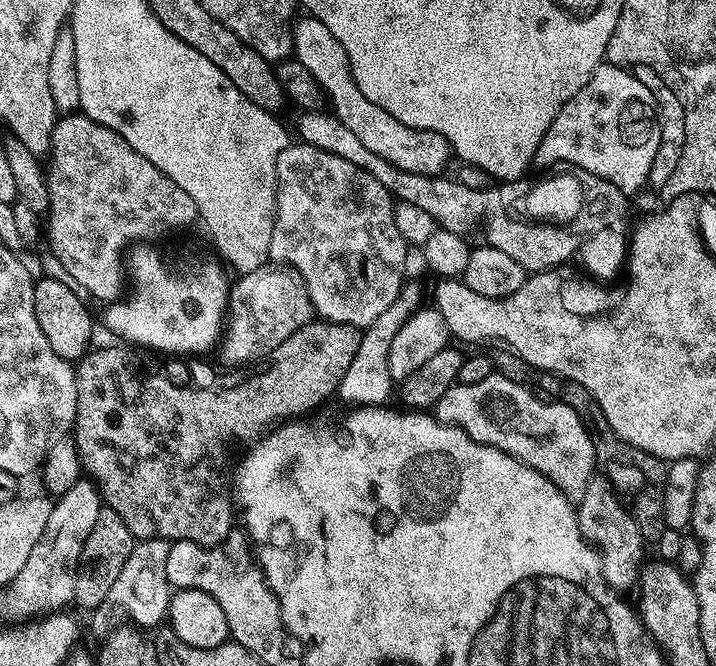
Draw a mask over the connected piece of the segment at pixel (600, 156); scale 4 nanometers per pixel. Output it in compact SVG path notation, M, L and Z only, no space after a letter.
M601 63L600 67L594 70L594 74L581 88L576 89L574 98L570 98L560 107L560 113L554 118L554 122L546 130L546 134L542 138L542 142L536 151L535 163L539 164L573 164L573 169L580 172L589 172L594 174L600 180L608 180L615 188L622 190L625 196L635 197L635 192L640 192L646 188L648 184L648 175L650 174L650 162L654 162L654 154L658 154L658 146L660 145L660 122L658 119L658 109L656 107L656 99L654 94L650 94L650 90L646 90L646 86L642 86L642 82L638 82L638 78L627 67Z

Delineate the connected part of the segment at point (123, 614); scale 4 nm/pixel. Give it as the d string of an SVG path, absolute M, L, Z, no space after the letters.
M141 540L133 543L130 558L126 558L126 566L122 566L117 581L110 586L106 601L91 613L94 631L110 634L130 621L127 620L128 616L137 629L152 630L167 617L170 599L170 585L166 578L168 546L167 540Z

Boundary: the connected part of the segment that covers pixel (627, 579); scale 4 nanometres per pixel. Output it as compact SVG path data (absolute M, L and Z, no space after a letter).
M594 474L590 482L586 482L586 494L578 502L576 517L584 539L600 553L600 565L609 586L617 590L625 590L624 588L630 587L631 584L633 587L637 583L638 571L642 566L640 555L644 552L646 541L641 536L631 511L607 476Z

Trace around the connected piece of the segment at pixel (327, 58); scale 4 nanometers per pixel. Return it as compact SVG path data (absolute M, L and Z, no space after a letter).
M304 14L301 17L300 21L297 19L291 25L292 56L298 62L302 62L302 66L306 66L306 70L310 72L314 82L324 93L327 103L329 105L332 103L330 105L332 115L337 116L342 126L348 127L368 149L378 154L378 158L386 158L386 162L398 166L398 170L410 170L410 174L426 174L427 176L441 175L448 164L448 156L450 160L450 149L446 140L442 138L442 134L406 126L398 118L394 118L394 114L386 114L382 106L374 106L374 102L370 102L370 98L366 98L366 94L358 90L358 82L354 82L350 62L346 58L346 50L342 50L342 42L338 42L338 38L334 38L334 34L330 34L330 30L326 30L326 26L322 26L322 22L315 20L311 14Z

